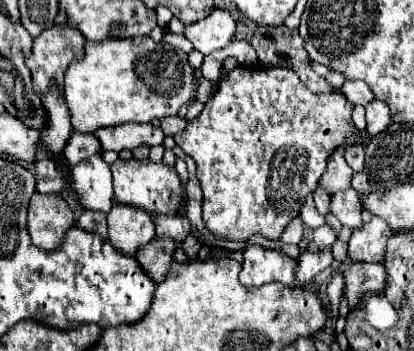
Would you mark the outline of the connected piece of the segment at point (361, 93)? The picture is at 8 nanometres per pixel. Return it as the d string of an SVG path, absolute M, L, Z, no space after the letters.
M345 81L341 87L343 95L353 103L353 105L367 105L373 99L371 89L367 87L367 83L363 81Z

